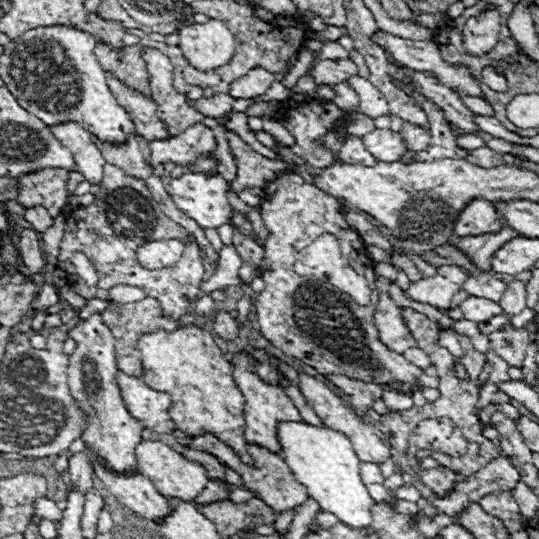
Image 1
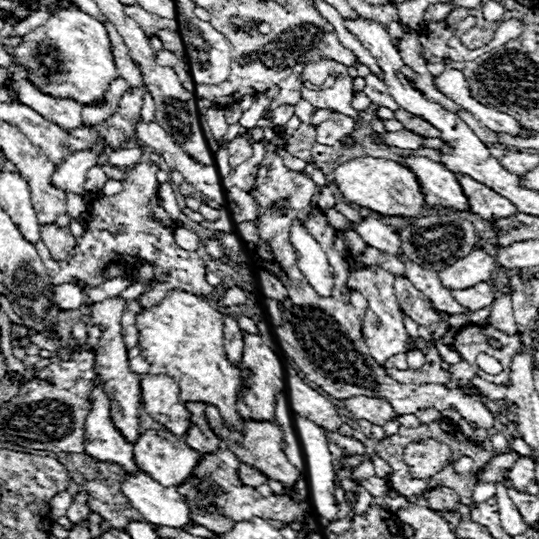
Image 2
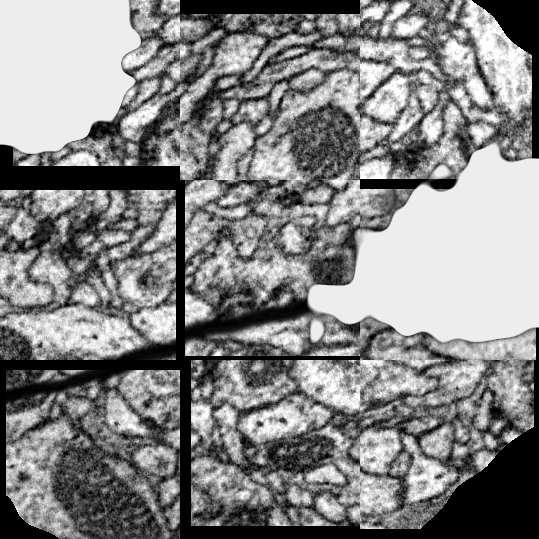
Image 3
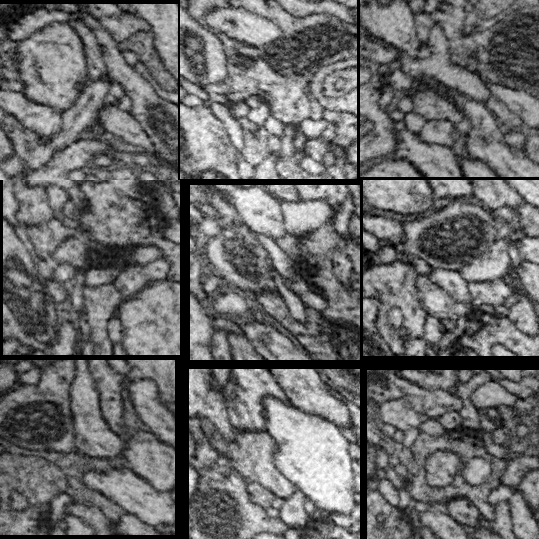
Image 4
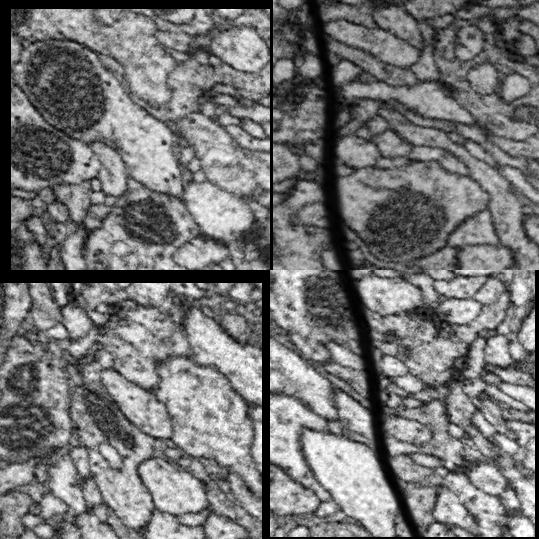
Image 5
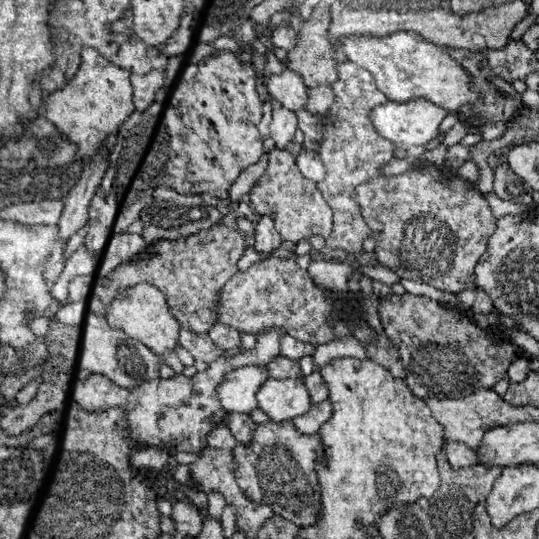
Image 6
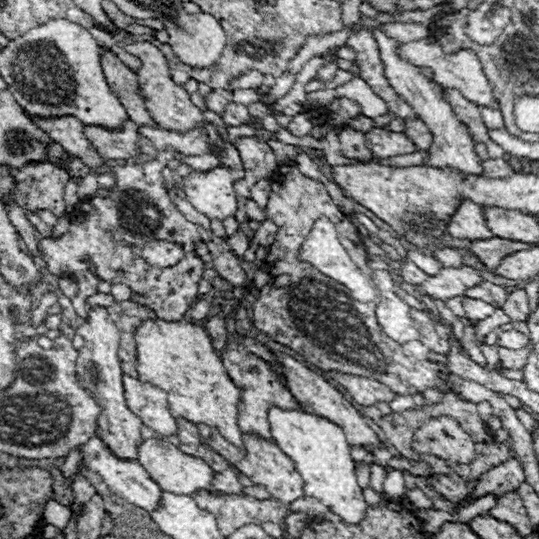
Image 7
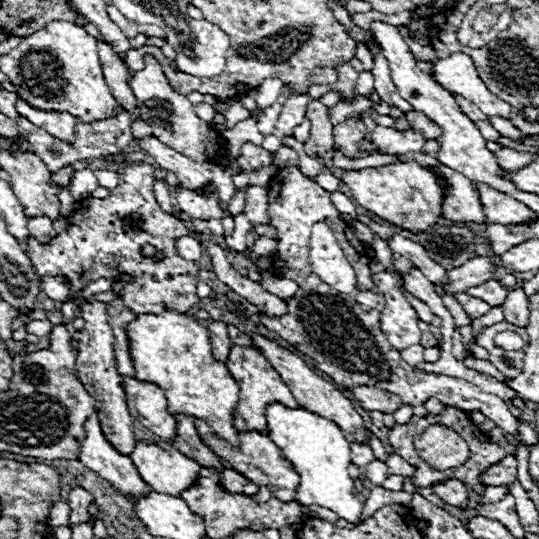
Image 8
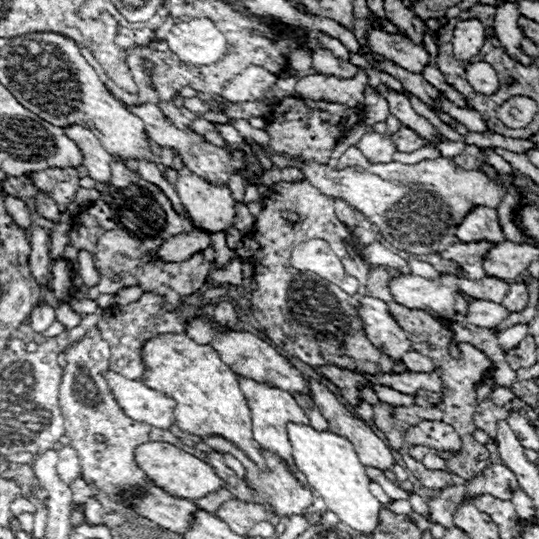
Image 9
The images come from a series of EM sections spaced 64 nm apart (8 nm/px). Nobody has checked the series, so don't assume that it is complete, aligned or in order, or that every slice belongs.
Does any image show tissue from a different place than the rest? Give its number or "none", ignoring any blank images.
6

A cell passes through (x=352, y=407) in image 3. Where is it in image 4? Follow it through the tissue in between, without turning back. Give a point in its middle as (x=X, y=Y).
(x=163, y=327)

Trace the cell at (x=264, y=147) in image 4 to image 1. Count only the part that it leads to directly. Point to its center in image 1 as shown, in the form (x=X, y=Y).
(x=253, y=170)

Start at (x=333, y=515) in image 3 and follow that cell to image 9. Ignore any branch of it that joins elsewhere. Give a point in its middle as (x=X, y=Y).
(x=82, y=491)

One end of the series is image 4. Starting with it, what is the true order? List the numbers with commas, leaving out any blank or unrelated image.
4, 2, 8, 7, 1, 9, 5, 3

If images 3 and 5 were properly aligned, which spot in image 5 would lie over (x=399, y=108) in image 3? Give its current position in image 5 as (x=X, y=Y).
(x=464, y=274)

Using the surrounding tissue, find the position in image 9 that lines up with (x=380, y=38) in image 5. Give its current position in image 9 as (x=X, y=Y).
(x=393, y=41)

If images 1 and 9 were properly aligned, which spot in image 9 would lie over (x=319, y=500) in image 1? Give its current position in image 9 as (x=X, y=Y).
(x=322, y=499)

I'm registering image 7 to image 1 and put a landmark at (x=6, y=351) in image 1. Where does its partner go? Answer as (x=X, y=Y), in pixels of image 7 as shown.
(x=14, y=348)

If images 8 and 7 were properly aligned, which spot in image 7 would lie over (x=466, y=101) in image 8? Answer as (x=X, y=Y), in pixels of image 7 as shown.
(x=468, y=100)

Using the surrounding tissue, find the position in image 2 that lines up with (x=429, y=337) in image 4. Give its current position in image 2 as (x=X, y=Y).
(x=412, y=347)

